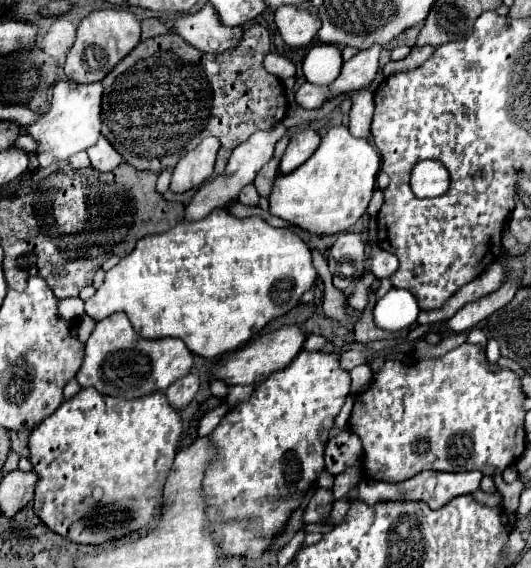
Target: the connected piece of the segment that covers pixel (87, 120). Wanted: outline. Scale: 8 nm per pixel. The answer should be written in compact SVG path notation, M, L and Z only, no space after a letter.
M68 80L58 82L54 86L50 110L42 114L38 122L24 128L24 132L30 134L40 144L40 150L50 150L58 160L66 160L72 154L94 146L102 136L102 92L104 88L100 82L94 84L76 84Z

